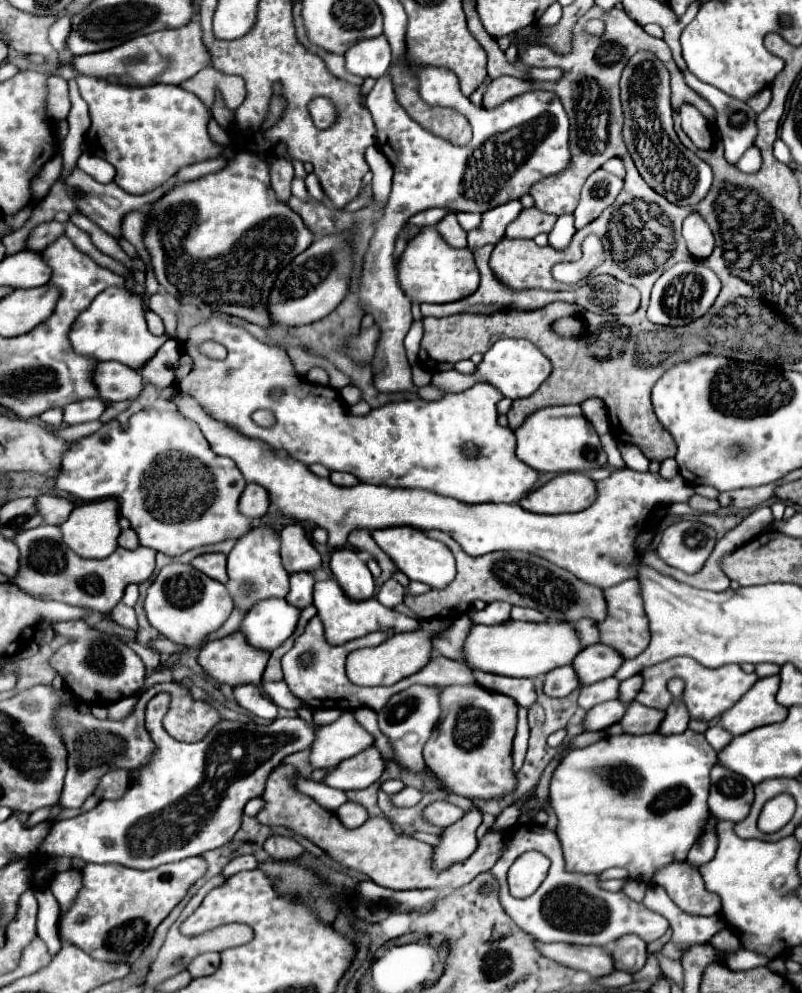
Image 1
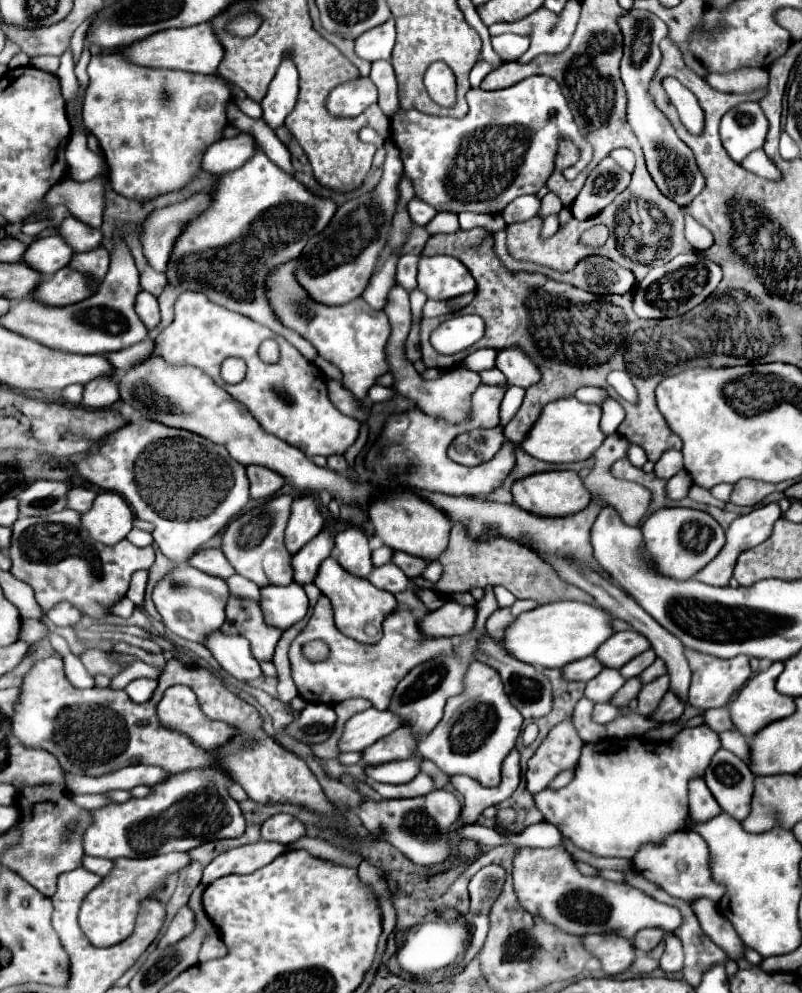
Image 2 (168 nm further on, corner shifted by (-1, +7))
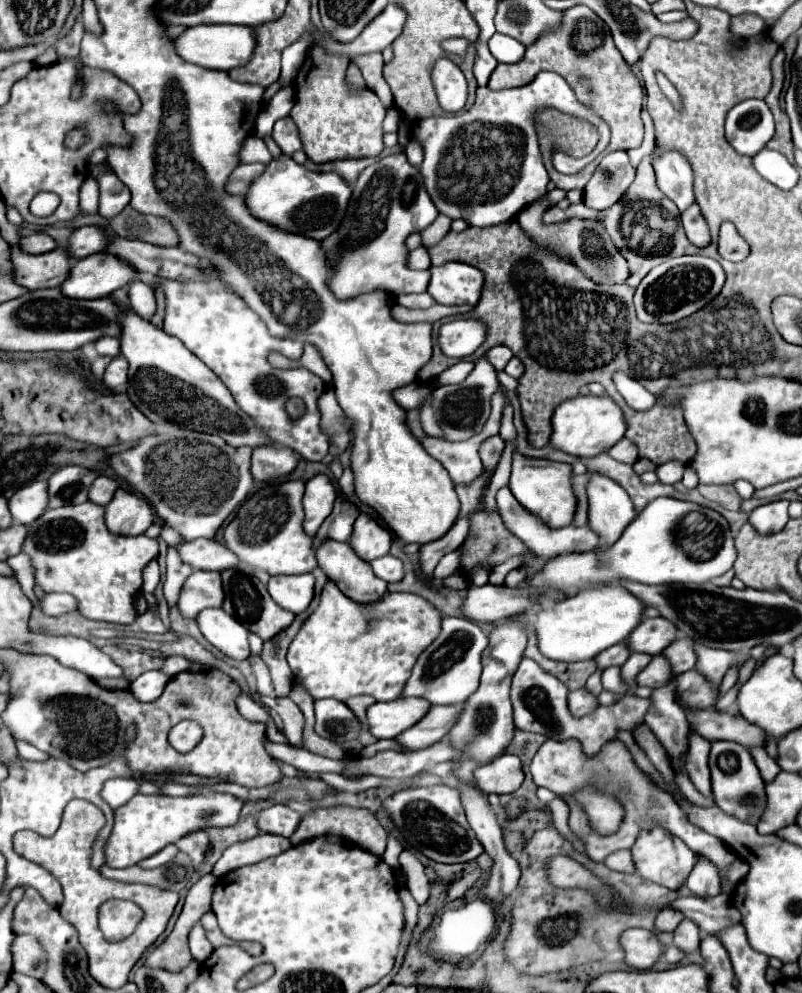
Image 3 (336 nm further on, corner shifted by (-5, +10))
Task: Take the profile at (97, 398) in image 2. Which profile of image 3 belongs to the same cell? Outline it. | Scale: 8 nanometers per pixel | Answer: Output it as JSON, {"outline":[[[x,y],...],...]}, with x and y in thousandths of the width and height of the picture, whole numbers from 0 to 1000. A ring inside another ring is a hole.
{"outline":[[[148,356],[138,363],[138,367],[133,369],[131,373],[131,379],[128,379],[128,385],[136,393],[146,393],[151,391],[153,387],[158,387],[158,363]]]}

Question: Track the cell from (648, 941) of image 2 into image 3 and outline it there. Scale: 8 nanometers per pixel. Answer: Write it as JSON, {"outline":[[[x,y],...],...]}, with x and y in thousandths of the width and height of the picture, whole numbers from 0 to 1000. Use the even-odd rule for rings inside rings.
{"outline":[[[829,914],[822,918],[822,922],[817,926],[817,937],[819,939],[839,939],[849,926],[852,926],[852,920],[847,916]]]}

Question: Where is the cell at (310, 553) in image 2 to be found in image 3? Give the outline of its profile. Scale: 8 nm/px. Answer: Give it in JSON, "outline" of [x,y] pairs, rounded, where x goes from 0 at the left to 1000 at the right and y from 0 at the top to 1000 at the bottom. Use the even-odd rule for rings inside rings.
{"outline":[[[423,499],[418,506],[415,516],[408,520],[408,524],[400,528],[398,538],[393,540],[393,552],[403,542],[418,542],[418,544],[435,544],[440,536],[440,528],[450,516],[440,506]]]}

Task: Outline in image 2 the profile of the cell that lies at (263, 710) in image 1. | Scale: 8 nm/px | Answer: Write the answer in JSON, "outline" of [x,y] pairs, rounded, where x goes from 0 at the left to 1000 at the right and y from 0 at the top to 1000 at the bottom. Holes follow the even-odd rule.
{"outline":[[[268,635],[263,641],[258,641],[256,650],[266,658],[266,662],[273,666],[273,670],[293,684],[308,688],[325,682],[323,666],[313,662],[308,644]]]}

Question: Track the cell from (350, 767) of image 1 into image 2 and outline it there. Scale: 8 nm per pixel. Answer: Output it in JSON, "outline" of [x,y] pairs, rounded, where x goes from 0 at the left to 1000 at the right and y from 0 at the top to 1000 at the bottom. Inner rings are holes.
{"outline":[[[498,732],[488,740],[473,744],[463,752],[458,752],[450,758],[448,770],[450,772],[470,772],[470,770],[478,770],[485,766],[507,764],[517,756],[517,750],[520,750],[520,746],[512,746],[512,738],[507,738],[507,734],[502,734],[502,732]]]}

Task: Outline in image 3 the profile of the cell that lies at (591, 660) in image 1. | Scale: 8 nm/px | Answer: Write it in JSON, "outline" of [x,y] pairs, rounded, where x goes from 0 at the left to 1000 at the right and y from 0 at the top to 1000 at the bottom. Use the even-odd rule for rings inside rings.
{"outline":[[[804,622],[782,642],[782,651],[787,657],[804,657],[804,659],[824,659],[839,645],[844,642],[844,632],[837,624],[822,622]]]}

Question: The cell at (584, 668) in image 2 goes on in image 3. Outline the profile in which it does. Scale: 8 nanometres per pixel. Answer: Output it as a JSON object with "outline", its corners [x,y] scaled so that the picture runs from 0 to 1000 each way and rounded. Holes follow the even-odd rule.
{"outline":[[[777,647],[772,651],[762,651],[762,655],[754,655],[742,665],[747,667],[747,673],[759,673],[759,671],[777,671],[784,661],[787,661],[787,655]]]}

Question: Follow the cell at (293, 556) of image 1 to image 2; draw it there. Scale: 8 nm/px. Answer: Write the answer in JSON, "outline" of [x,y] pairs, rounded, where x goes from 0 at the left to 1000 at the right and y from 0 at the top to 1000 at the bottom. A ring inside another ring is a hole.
{"outline":[[[373,501],[363,509],[363,521],[355,535],[355,551],[363,559],[378,553],[403,533],[403,519],[390,501]]]}

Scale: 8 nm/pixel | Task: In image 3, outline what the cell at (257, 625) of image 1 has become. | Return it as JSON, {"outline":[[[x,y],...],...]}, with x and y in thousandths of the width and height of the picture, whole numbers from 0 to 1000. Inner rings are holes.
{"outline":[[[348,578],[335,582],[333,594],[348,610],[363,614],[365,618],[373,618],[390,604],[390,590],[393,590],[390,578],[363,578],[363,580]]]}

